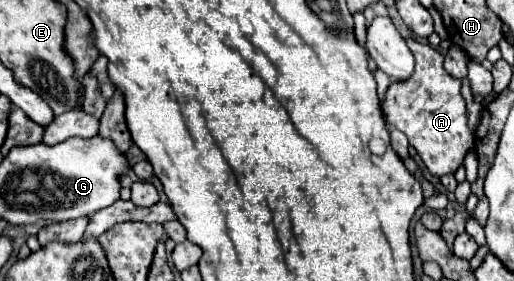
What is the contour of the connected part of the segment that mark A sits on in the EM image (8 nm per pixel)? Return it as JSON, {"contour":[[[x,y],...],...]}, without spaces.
{"contour":[[[408,39],[408,47],[416,57],[416,71],[406,81],[394,81],[384,99],[384,115],[388,127],[402,131],[420,155],[422,163],[436,177],[456,173],[468,151],[474,149],[474,133],[468,129],[466,103],[460,93],[460,79],[454,79],[442,67],[444,55],[426,43]]]}

